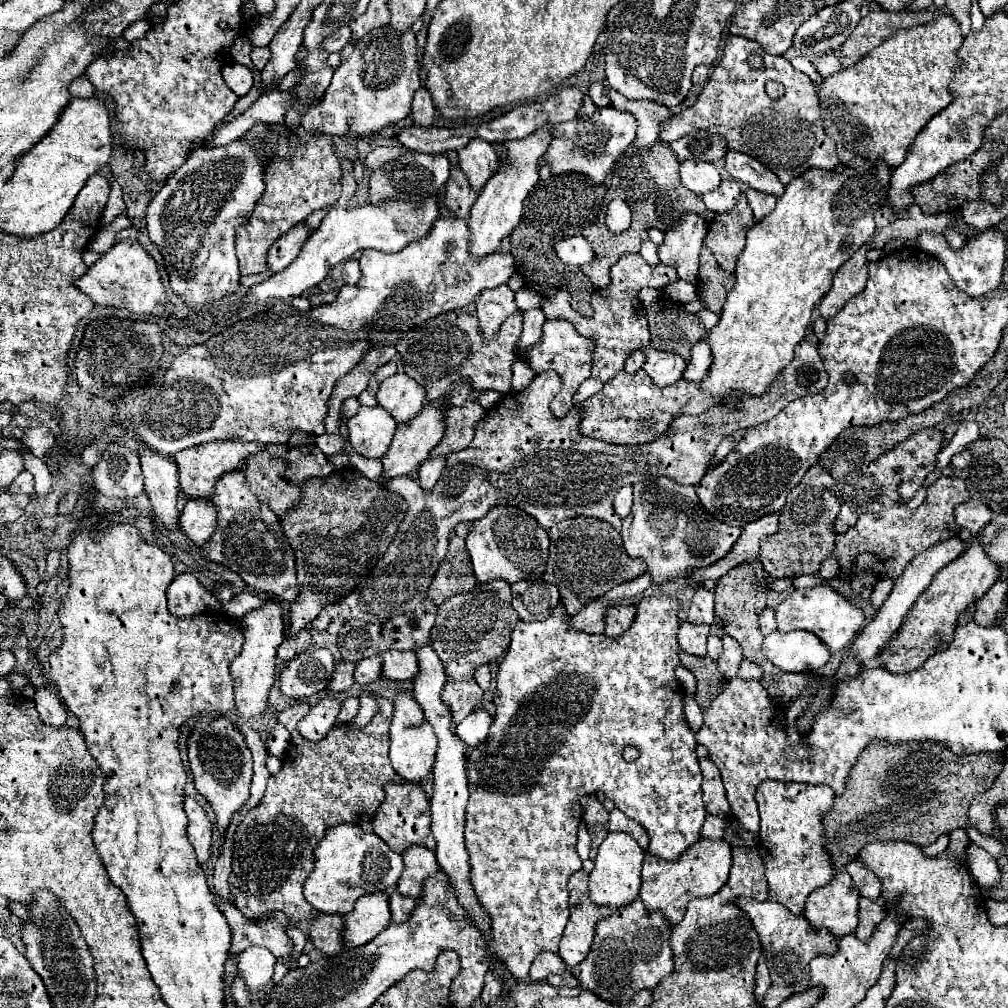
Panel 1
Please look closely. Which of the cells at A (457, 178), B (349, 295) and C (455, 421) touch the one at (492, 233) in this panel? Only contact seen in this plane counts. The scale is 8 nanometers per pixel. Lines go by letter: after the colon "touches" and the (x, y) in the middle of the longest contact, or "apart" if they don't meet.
A: touches (471, 207)
B: touches (471, 251)
C: apart

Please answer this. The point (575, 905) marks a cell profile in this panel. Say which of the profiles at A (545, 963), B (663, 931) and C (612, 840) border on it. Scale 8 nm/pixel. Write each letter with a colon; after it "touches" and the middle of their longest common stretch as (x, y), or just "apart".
A: touches (562, 960)
B: touches (592, 939)
C: touches (590, 898)

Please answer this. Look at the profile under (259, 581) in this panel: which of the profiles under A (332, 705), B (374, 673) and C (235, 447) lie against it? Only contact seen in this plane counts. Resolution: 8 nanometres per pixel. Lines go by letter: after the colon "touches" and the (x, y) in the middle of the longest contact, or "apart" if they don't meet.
A: apart
B: apart
C: touches (220, 476)

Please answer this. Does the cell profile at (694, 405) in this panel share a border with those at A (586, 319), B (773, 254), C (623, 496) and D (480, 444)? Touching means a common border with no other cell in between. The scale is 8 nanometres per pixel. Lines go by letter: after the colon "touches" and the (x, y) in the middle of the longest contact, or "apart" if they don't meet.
A: touches (599, 389)
B: touches (706, 394)
C: apart
D: touches (638, 444)

